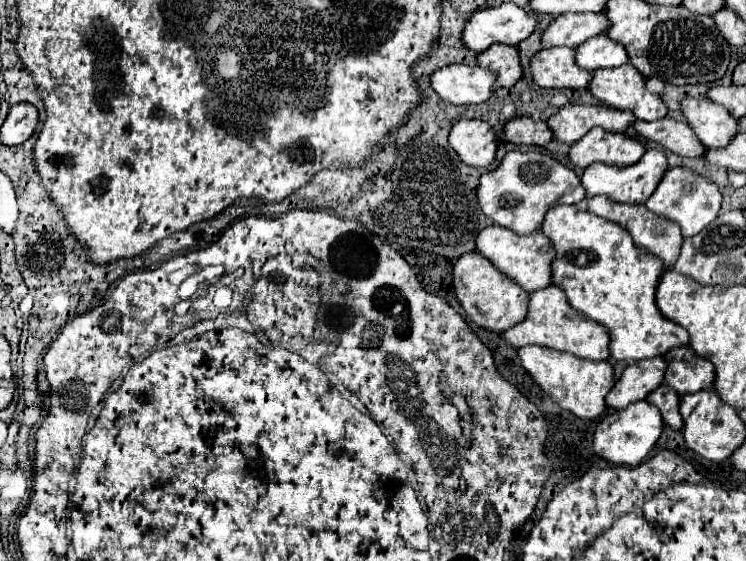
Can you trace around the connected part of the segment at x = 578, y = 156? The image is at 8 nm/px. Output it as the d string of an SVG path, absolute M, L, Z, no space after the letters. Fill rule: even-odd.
M590 129L580 141L570 149L570 161L586 169L588 165L600 161L608 165L634 165L646 151L646 145L626 133L606 133L604 129Z

